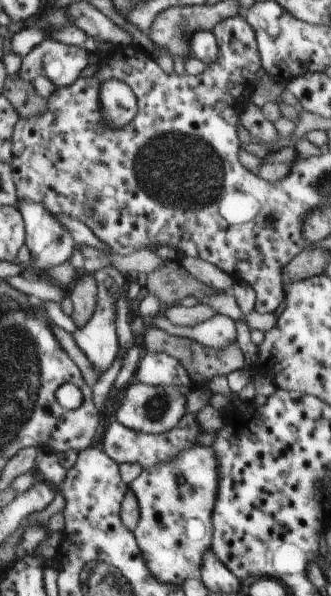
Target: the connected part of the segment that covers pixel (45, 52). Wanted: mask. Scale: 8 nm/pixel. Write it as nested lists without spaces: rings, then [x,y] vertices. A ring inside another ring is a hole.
[[[47,38],[20,59],[17,75],[26,82],[47,76],[55,87],[65,87],[79,77],[88,55],[82,46],[68,46]]]

